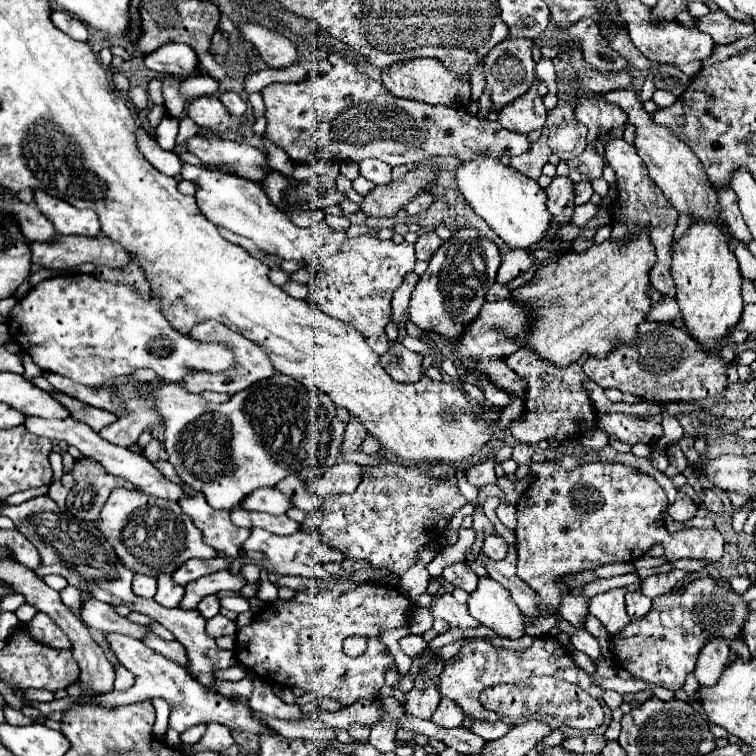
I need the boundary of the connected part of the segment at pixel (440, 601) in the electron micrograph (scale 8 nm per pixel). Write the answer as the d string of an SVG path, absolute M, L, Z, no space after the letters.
M443 593L441 597L435 597L435 599L433 599L431 615L449 621L451 627L467 629L467 627L477 627L477 625L479 625L479 621L475 621L475 619L469 615L467 605L457 603L455 597L449 595L449 593Z

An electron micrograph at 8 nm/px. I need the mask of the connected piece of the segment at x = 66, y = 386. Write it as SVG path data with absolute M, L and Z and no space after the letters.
M43 373L43 377L61 393L67 393L91 407L97 407L97 409L105 409L113 415L117 415L117 421L111 423L109 427L103 427L99 431L99 435L113 443L113 445L119 445L119 447L129 447L133 443L137 443L137 437L143 433L143 431L151 431L155 425L163 425L163 417L161 413L157 411L155 407L155 399L153 399L153 393L155 389L161 385L161 381L153 381L153 383L147 383L147 381L127 381L127 383L115 383L115 379L99 385L99 387L89 387L89 385L81 385L81 383L73 383L71 379L67 377L61 377L61 375L55 375L55 373Z

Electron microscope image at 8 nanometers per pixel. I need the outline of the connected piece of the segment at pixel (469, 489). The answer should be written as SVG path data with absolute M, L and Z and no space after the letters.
M459 470L457 476L457 486L460 490L460 493L466 498L469 503L475 504L480 489L478 487L475 487L474 485L471 485L467 481L465 475Z

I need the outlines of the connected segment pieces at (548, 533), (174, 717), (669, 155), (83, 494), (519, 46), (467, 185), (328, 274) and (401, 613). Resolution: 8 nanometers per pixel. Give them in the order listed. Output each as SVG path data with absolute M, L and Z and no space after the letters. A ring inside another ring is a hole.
M531 463L531 471L535 471L535 481L531 487L521 495L517 503L517 577L531 585L533 591L541 597L541 607L549 611L557 611L559 595L563 595L563 581L561 577L567 573L581 573L585 569L595 569L615 561L635 561L645 555L655 543L665 545L665 559L679 561L679 559L703 559L703 561L719 561L723 557L723 537L721 533L711 529L681 529L677 533L669 533L663 523L663 509L667 505L667 495L659 487L659 483L625 465L615 463L585 463L571 471L561 469L555 463Z
M105 633L105 641L109 643L109 647L111 647L113 655L117 657L117 661L123 667L127 667L131 673L135 673L137 681L127 691L113 689L109 693L103 693L103 695L95 697L95 705L99 705L99 707L121 707L121 705L133 705L133 703L137 703L139 697L163 697L171 705L169 725L177 733L183 733L189 727L203 722L206 724L218 722L227 727L235 727L239 731L251 731L255 735L273 733L261 721L257 721L257 719L251 717L251 709L249 707L245 707L241 703L231 703L223 695L207 695L207 691L203 691L203 687L199 687L199 683L195 683L195 679L191 679L191 675L187 675L187 669L185 667L181 667L181 665L165 659L163 655L155 653L143 641L133 639L129 635L121 635L121 633Z
M617 89L617 91L607 91L607 93L585 91L581 95L603 97L607 103L615 103L627 113L629 123L635 125L635 149L639 157L647 165L651 179L657 183L657 187L665 193L665 197L675 205L679 213L691 213L693 219L707 219L707 221L721 223L719 213L715 211L715 191L711 191L711 181L707 179L703 165L699 165L699 159L693 155L693 151L669 127L657 125L651 119L651 115L643 109L633 89Z
M77 459L73 465L75 487L67 497L67 511L75 515L79 521L95 523L99 519L99 511L105 505L113 487L131 485L129 481L115 477L103 469L93 459Z
M507 37L497 47L493 47L489 55L483 59L485 83L487 83L485 87L491 89L491 103L495 105L495 109L513 103L515 99L519 99L521 95L529 91L535 79L535 61L531 57L531 45L533 41L529 39L509 39Z
M477 155L473 161L461 163L455 171L455 181L459 193L465 197L467 205L511 247L527 249L533 243L541 241L549 229L551 215L547 211L547 195L537 185L537 181L525 177L513 167L503 165L491 155Z
M183 165L181 177L197 185L197 205L201 213L215 225L251 239L261 251L269 255L315 265L309 301L323 313L351 323L359 333L363 333L367 345L373 351L379 349L379 335L385 333L385 325L391 321L393 291L399 289L404 276L414 270L417 260L414 245L381 241L377 235L349 239L345 231L333 231L325 221L307 229L297 227L285 213L271 207L271 201L267 195L263 195L259 185L235 175Z
M349 577L315 581L315 591L297 591L291 601L265 605L251 625L237 633L235 657L269 683L301 687L307 693L331 697L343 705L357 699L377 699L393 657L379 641L379 633L407 625L411 601L383 583L353 583ZM351 635L367 635L367 649L359 657L343 653L343 641Z

